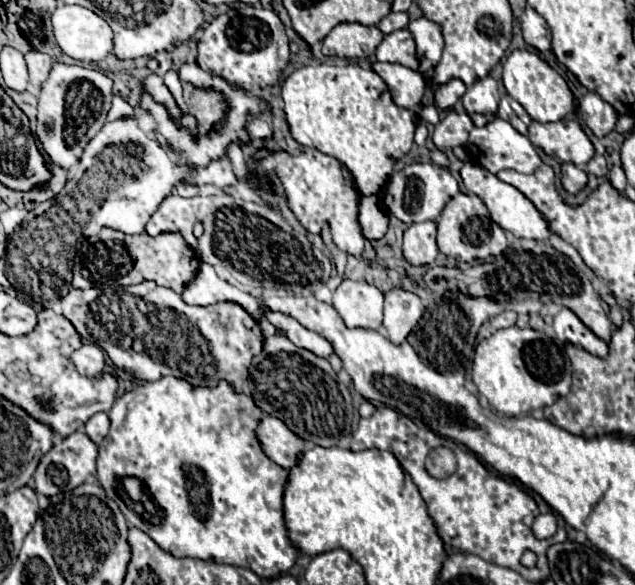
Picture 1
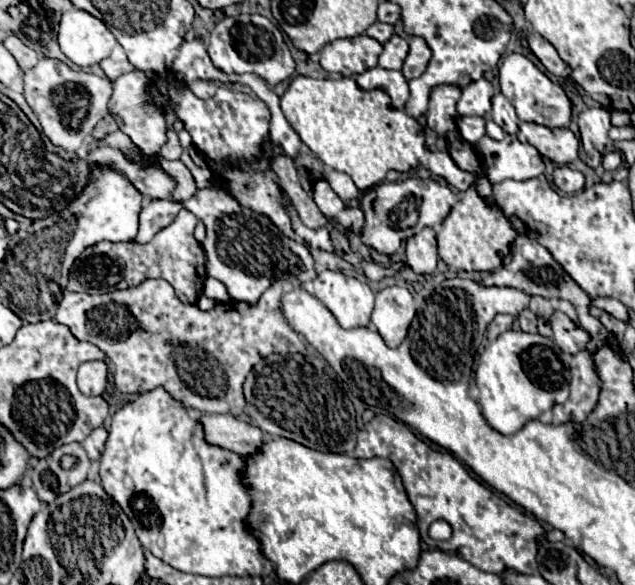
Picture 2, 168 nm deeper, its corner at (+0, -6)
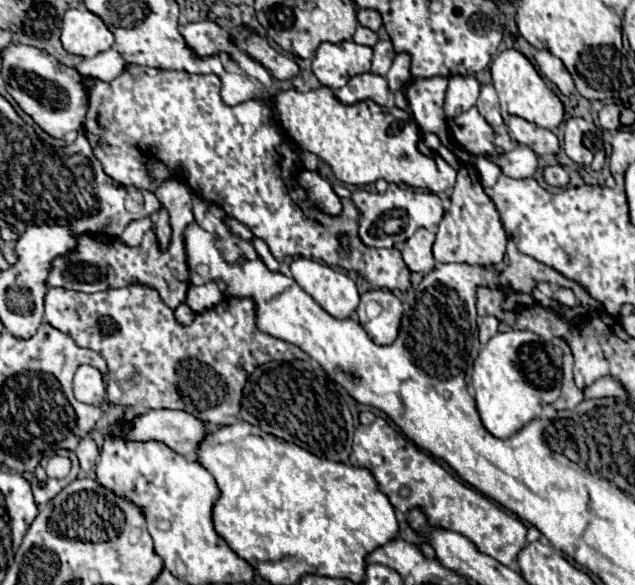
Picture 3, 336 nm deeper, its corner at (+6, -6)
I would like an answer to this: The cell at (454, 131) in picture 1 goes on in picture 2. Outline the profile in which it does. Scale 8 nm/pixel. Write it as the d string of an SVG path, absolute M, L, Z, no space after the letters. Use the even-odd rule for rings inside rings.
M483 116L459 118L459 120L457 120L457 128L459 128L461 136L463 136L469 144L477 144L477 142L481 140L481 136L485 134L485 118L483 118Z

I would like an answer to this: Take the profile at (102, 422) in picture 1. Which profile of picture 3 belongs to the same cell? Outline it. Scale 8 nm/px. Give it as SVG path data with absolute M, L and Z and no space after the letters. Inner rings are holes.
M85 436L85 438L79 442L75 454L77 454L79 462L81 462L81 470L83 470L83 472L89 472L89 470L95 466L95 462L97 462L99 448L97 448L97 444L95 444L95 440L93 440L91 436Z

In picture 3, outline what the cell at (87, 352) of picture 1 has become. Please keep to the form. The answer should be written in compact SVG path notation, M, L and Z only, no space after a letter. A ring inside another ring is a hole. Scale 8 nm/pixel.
M81 366L73 378L73 392L79 402L99 406L105 398L105 382L103 374L95 366Z

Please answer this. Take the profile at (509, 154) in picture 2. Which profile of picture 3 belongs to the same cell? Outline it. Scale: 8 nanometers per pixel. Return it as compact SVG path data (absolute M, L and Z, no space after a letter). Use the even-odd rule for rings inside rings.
M517 146L511 152L501 152L497 156L489 156L489 160L493 164L497 164L501 168L501 172L509 178L531 178L537 170L537 156L531 148L525 146Z

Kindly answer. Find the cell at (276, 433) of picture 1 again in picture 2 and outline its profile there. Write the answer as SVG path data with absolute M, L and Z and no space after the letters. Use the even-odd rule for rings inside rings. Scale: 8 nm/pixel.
M201 414L199 424L203 424L203 434L207 444L219 446L223 450L231 450L239 456L253 454L265 440L267 434L251 424L223 414Z

